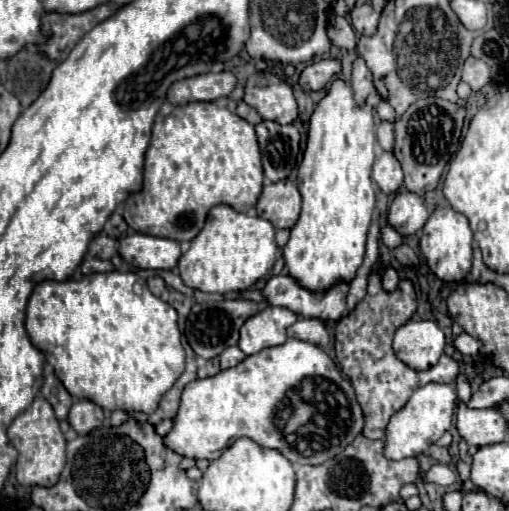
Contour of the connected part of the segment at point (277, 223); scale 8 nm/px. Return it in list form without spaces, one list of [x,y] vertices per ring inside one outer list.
[[[291,180],[269,182],[257,202],[257,214],[275,228],[293,228],[301,212],[301,194]]]

